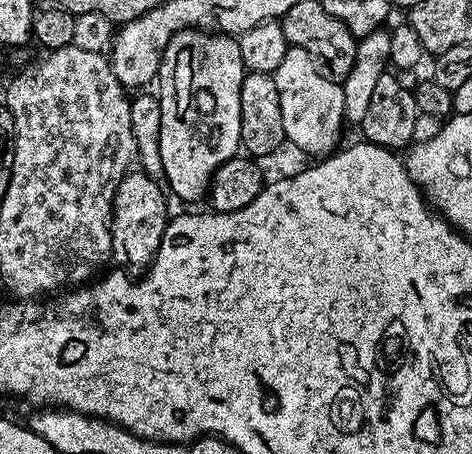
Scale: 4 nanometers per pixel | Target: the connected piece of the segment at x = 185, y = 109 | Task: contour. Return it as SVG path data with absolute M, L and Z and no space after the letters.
M203 27L183 29L167 44L159 65L159 161L170 192L183 201L206 198L211 176L241 149L241 83L245 76L241 47L234 36Z

